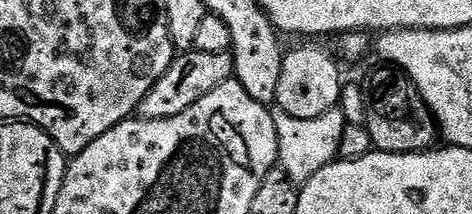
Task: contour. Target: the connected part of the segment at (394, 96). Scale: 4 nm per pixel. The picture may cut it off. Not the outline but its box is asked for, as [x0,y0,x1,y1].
[367,67,439,153]

